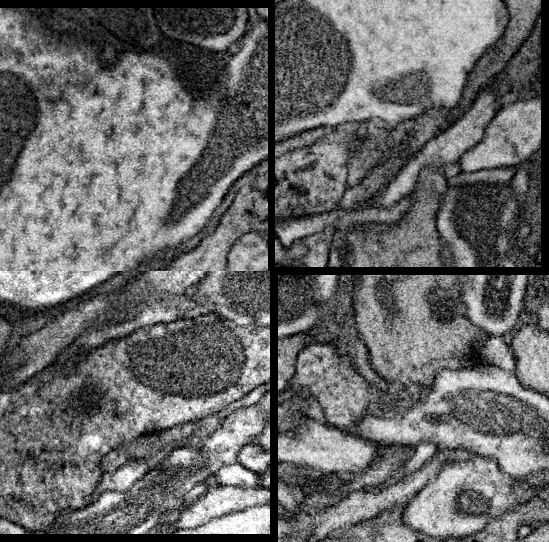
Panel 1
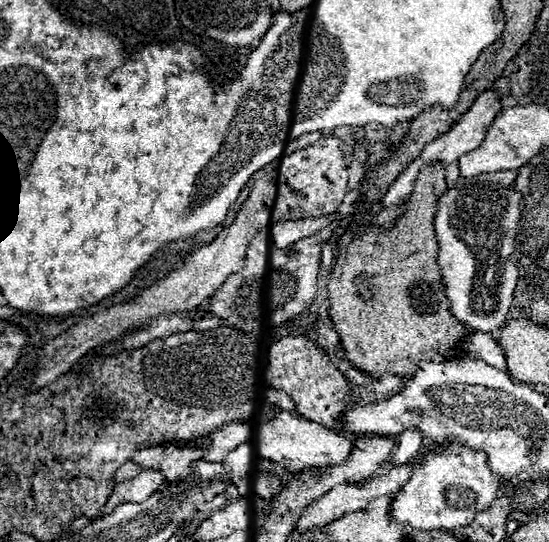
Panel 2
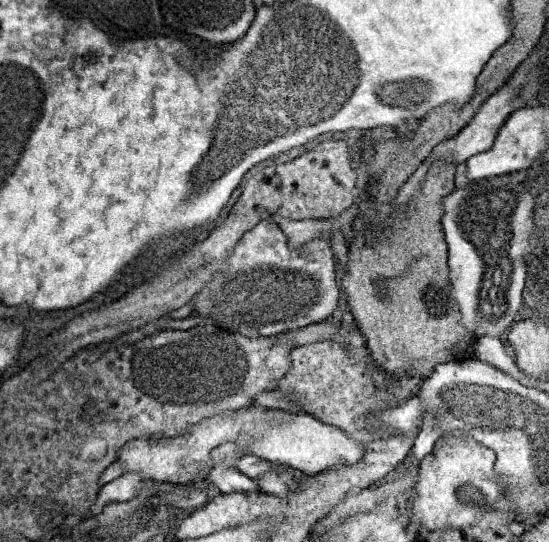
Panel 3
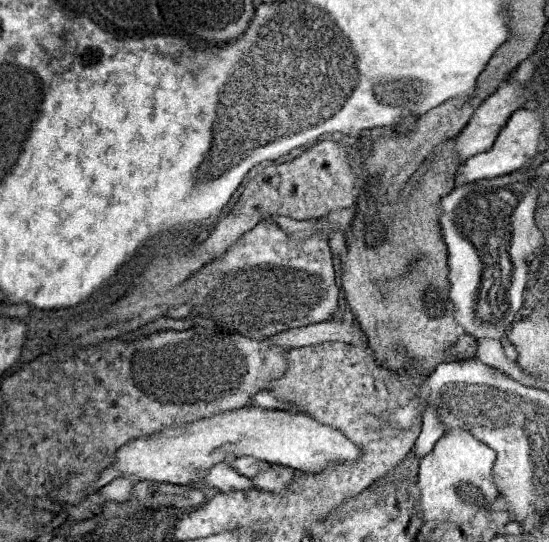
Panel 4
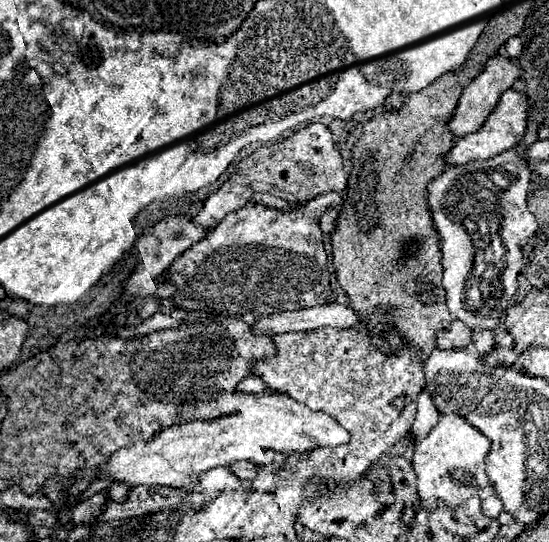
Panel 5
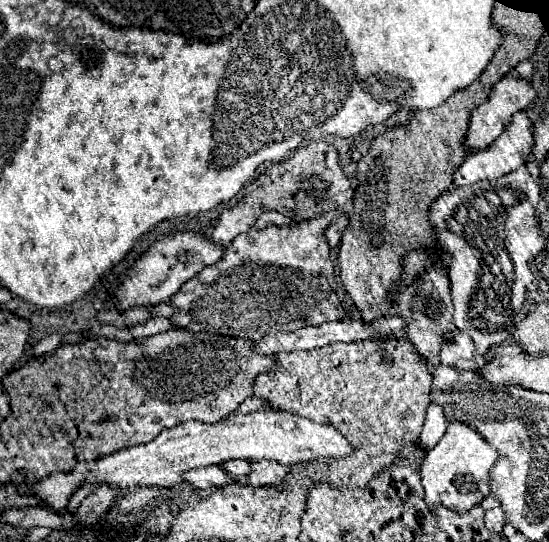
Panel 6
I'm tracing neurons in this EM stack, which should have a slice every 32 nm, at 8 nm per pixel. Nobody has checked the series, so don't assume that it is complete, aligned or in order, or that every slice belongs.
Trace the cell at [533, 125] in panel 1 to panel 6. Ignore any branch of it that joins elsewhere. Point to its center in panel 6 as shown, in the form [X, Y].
[513, 149]

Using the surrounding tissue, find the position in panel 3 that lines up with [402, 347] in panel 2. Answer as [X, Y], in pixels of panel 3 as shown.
[420, 350]

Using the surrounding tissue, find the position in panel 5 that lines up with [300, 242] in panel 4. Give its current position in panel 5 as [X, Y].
[291, 224]

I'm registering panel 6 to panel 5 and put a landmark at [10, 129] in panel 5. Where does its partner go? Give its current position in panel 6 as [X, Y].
[2, 112]

